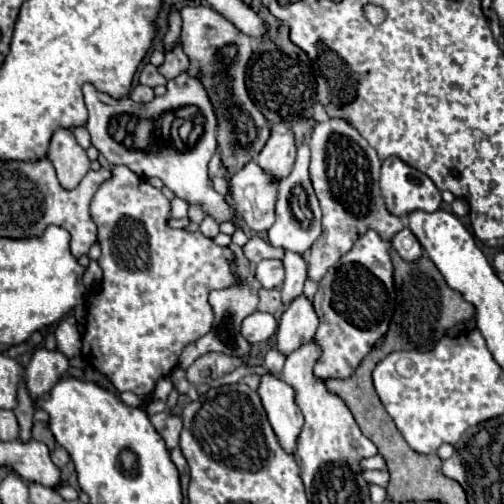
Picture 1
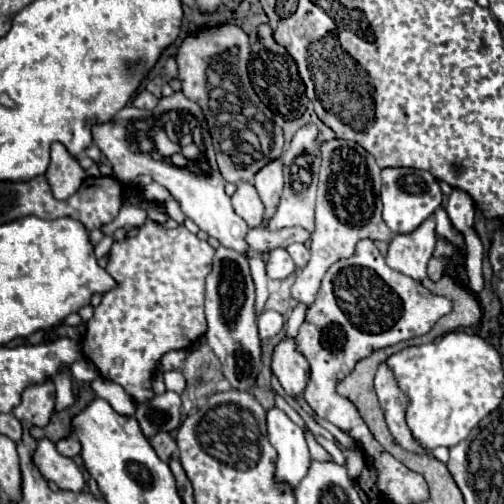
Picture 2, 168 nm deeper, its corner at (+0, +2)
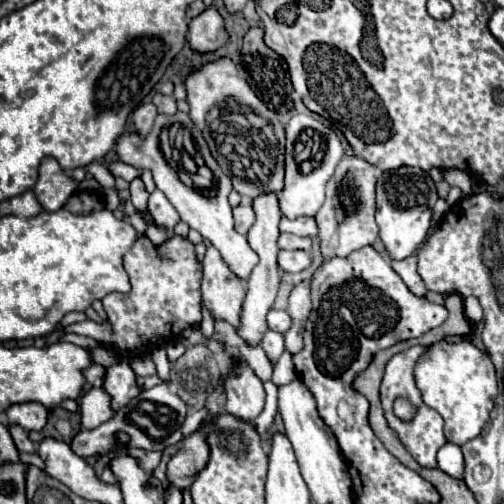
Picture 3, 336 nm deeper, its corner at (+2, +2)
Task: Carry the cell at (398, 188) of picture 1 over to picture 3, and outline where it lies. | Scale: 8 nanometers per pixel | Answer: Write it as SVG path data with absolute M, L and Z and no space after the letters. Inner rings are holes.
M398 168L382 172L376 184L376 224L380 226L380 240L384 242L390 258L402 260L414 254L426 238L430 228L432 208L438 200L434 180L428 172L418 168Z

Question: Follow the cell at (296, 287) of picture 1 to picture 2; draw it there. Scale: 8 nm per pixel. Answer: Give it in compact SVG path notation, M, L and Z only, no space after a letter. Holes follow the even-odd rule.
M290 244L286 250L288 250L288 254L292 256L292 260L296 262L298 268L304 268L306 266L306 262L310 258L310 250L304 244Z

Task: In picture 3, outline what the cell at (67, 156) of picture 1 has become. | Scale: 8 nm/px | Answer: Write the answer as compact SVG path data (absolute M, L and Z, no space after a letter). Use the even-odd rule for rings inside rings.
M44 158L40 164L40 176L34 186L34 194L46 212L56 212L78 190L78 180L68 176L56 158Z

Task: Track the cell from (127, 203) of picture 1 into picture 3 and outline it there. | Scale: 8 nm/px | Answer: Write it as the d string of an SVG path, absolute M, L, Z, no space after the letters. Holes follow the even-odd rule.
M174 234L160 246L154 246L148 236L138 236L134 246L124 254L124 270L130 276L132 290L128 294L112 292L102 298L108 318L100 324L94 320L84 320L66 328L66 332L76 332L94 338L102 346L112 346L108 350L120 356L116 364L106 368L102 386L112 396L114 410L126 406L126 402L130 402L140 394L140 388L136 384L136 372L130 366L134 356L146 354L152 348L148 344L176 342L180 340L180 334L186 328L198 326L202 322L202 306L200 306L202 264L196 256L194 244L186 236Z

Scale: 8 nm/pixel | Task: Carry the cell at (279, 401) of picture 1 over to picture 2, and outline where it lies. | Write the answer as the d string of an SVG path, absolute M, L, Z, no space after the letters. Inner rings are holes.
M272 408L268 412L268 438L278 452L274 480L296 490L312 462L302 428L296 426L280 408Z

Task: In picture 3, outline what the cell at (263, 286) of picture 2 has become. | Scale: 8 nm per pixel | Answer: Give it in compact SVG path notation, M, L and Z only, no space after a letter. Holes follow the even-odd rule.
M268 380L268 382L264 382L264 390L266 390L266 406L264 406L264 410L258 414L258 418L254 420L254 424L256 424L256 430L260 432L260 434L264 434L268 428L270 428L270 424L272 424L272 420L274 420L274 416L276 416L276 410L278 410L278 402L276 402L276 386Z

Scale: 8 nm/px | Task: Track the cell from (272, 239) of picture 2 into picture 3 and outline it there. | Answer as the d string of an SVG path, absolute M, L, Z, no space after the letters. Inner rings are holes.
M282 218L280 220L280 232L290 232L290 234L296 234L296 236L314 238L318 234L318 228L316 228L314 218L298 218L298 220Z

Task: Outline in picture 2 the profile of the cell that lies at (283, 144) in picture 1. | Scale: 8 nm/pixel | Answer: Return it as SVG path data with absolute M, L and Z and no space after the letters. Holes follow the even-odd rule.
M274 160L268 166L264 166L254 178L252 178L252 186L256 188L258 196L262 198L266 210L264 210L264 222L272 218L272 214L276 212L280 194L282 194L282 186L284 186L284 176L282 176L282 162Z

